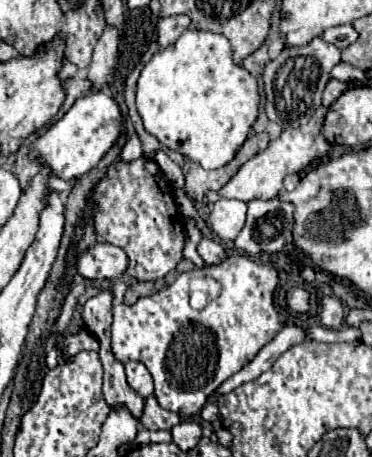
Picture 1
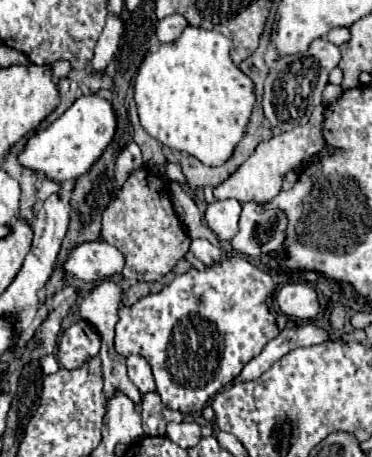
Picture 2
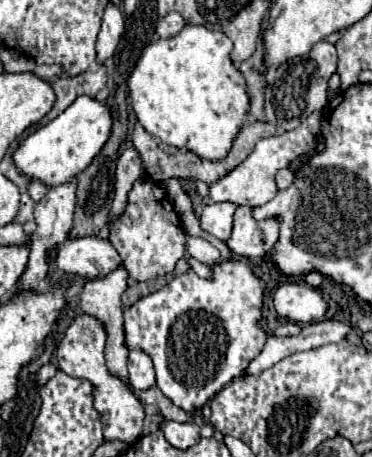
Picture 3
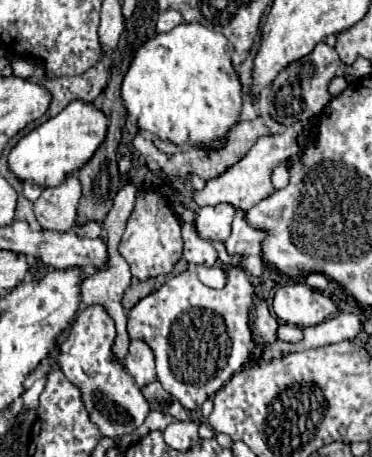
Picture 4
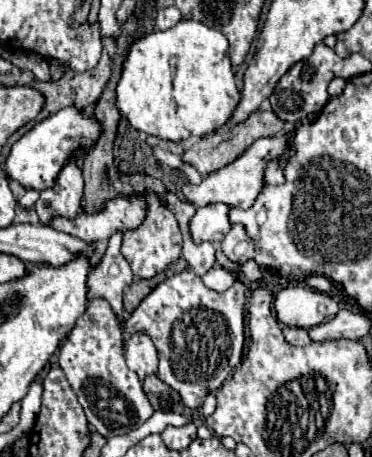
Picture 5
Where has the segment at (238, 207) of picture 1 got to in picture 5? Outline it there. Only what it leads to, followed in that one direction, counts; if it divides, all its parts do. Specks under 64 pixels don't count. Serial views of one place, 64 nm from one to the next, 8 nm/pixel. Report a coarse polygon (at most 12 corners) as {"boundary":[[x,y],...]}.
{"boundary":[[226,204],[198,208],[190,220],[196,244],[220,242],[230,230]]}

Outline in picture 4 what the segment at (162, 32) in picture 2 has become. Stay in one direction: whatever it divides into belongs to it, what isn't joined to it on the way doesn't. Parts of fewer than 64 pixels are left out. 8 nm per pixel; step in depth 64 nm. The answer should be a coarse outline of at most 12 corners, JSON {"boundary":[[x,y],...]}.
{"boundary":[[164,10],[158,16],[156,32],[170,32],[182,22],[178,10]]}

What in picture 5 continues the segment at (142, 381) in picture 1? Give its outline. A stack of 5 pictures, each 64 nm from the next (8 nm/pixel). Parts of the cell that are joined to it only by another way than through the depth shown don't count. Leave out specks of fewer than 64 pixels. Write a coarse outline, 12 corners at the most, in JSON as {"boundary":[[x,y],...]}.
{"boundary":[[146,332],[126,340],[126,364],[140,380],[156,372],[158,352]]}

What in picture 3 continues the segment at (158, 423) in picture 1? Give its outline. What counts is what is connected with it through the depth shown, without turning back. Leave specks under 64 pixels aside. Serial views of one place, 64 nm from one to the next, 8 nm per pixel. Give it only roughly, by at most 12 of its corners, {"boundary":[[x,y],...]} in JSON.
{"boundary":[[156,386],[140,392],[146,408],[144,434],[158,430],[160,420],[186,422]]}

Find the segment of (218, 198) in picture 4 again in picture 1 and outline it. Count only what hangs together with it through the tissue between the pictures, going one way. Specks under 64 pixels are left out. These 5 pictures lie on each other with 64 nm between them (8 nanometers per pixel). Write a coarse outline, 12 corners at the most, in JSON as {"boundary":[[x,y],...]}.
{"boundary":[[326,108],[284,130],[250,158],[222,198],[272,200],[286,174],[300,172],[330,144]]}

